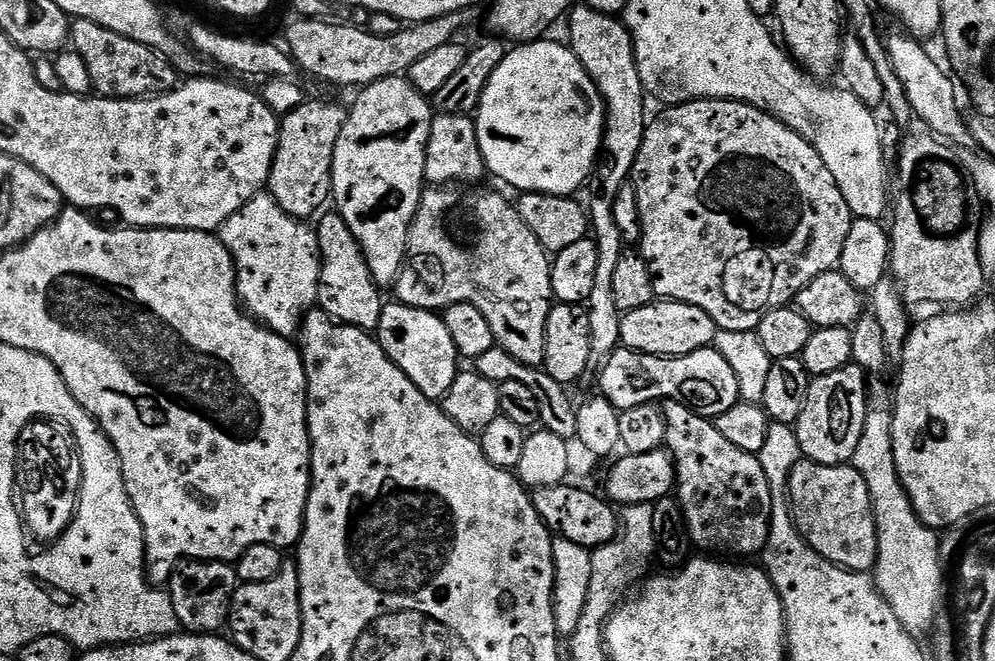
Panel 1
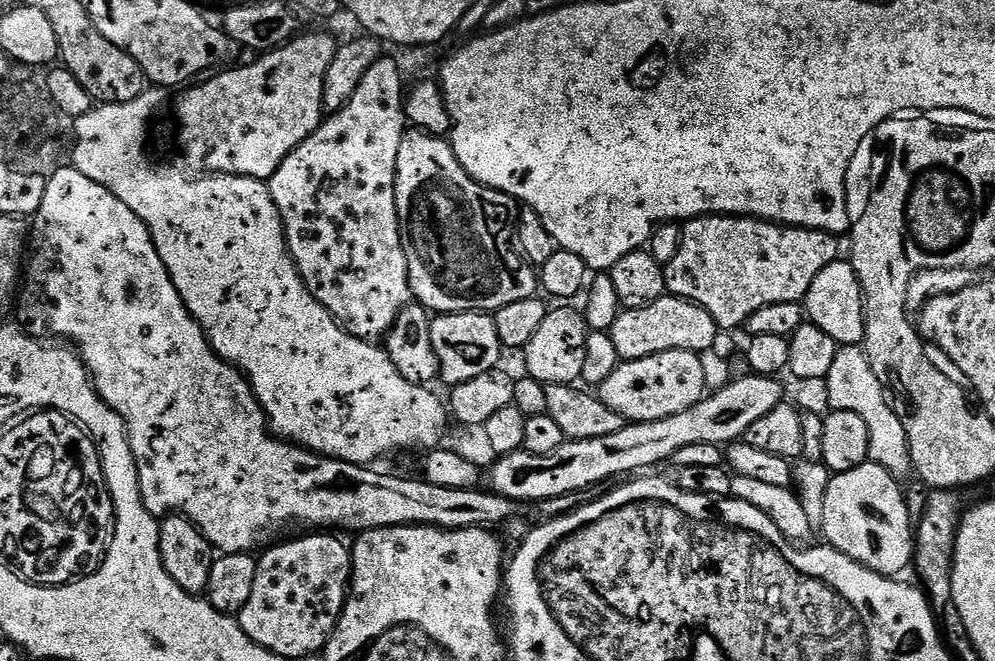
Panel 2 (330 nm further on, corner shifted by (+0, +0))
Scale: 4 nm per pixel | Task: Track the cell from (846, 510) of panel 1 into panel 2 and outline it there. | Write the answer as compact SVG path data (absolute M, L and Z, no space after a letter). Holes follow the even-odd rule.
M874 463L863 464L854 470L837 472L826 486L826 514L822 535L827 543L846 554L854 562L877 572L879 576L899 577L900 572L909 571L914 560L914 516L908 513L908 504L904 501L901 481L889 474L882 466Z

